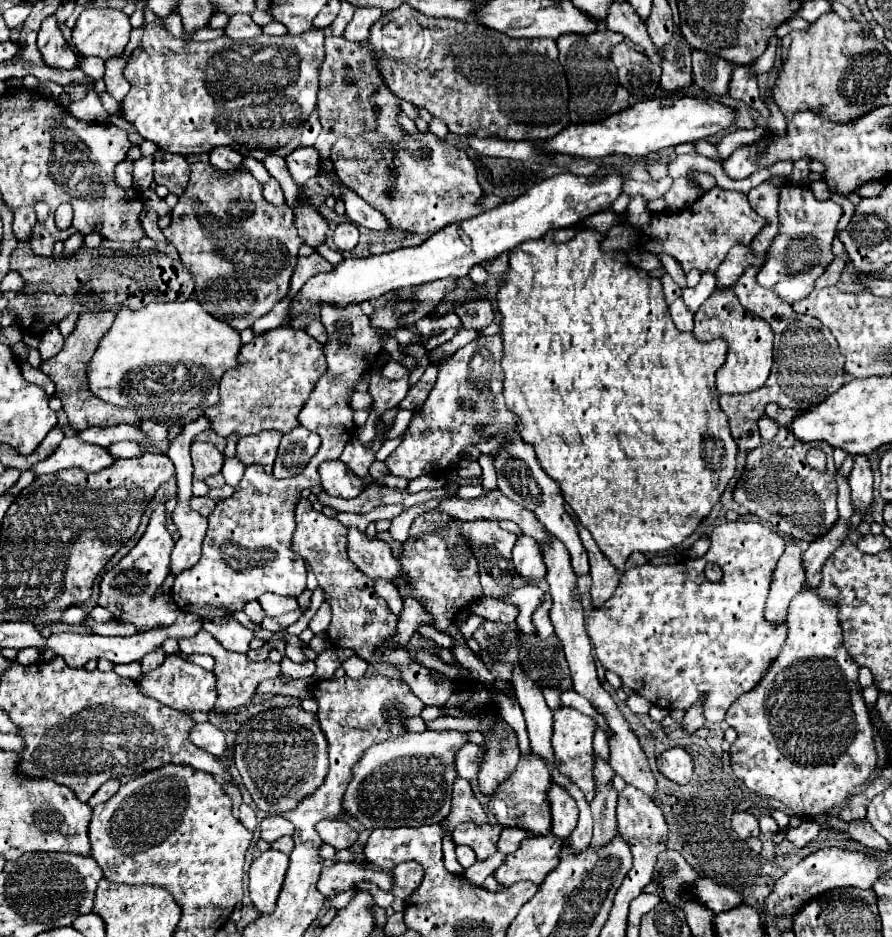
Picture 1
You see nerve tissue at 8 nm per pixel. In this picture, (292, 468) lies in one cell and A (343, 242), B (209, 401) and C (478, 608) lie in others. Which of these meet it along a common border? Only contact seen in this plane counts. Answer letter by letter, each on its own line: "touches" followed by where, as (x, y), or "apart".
A: apart
B: apart
C: apart

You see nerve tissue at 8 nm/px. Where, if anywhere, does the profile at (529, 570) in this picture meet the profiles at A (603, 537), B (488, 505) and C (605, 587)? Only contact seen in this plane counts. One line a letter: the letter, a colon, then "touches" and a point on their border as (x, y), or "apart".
A: apart
B: touches (531, 536)
C: apart

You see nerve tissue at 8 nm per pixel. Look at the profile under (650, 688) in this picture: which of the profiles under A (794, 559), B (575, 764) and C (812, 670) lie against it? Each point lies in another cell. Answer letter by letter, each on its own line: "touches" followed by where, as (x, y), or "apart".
A: touches (768, 591)
B: apart
C: touches (763, 675)

